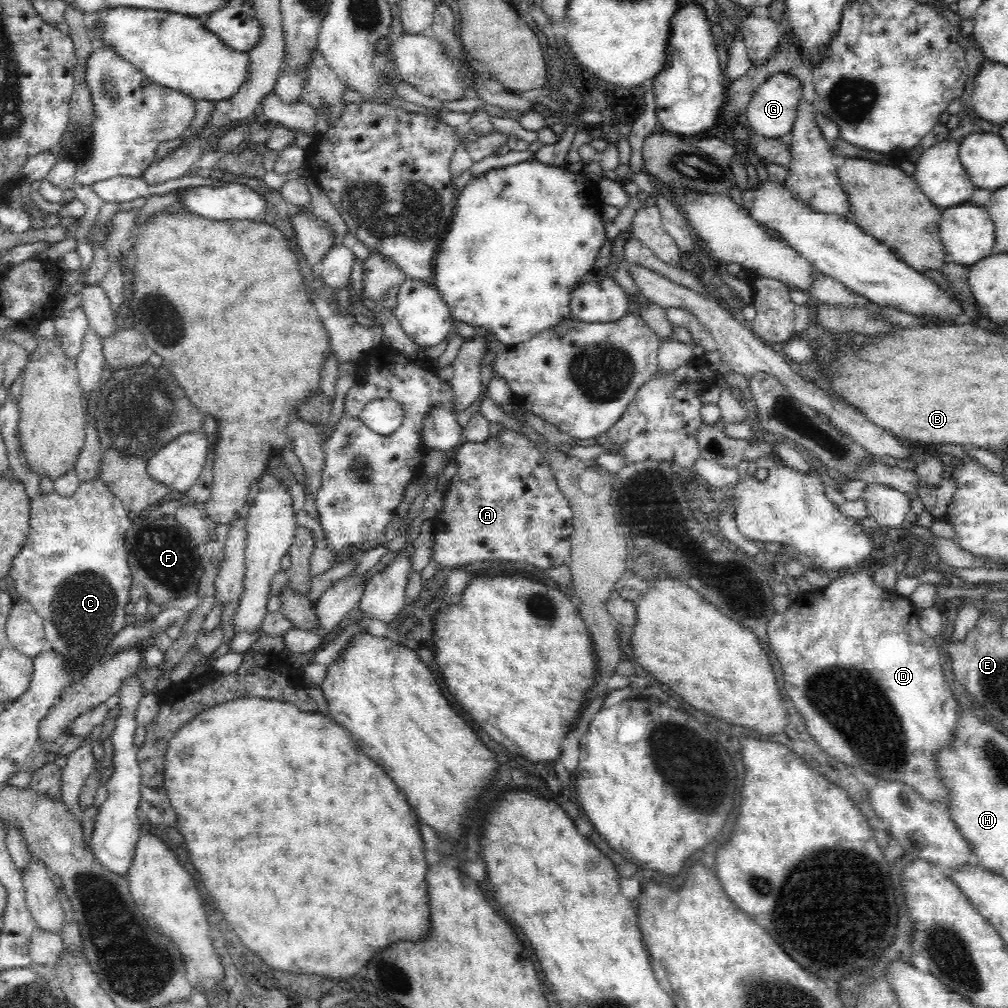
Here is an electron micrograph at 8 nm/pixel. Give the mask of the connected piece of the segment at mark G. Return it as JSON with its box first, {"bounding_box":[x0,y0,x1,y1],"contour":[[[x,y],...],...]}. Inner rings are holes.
{"bounding_box":[745,72,802,139],"contour":[[[790,72],[772,74],[760,84],[745,110],[746,118],[755,134],[766,138],[788,139],[797,117],[797,106],[802,99],[802,91],[802,81]]]}

